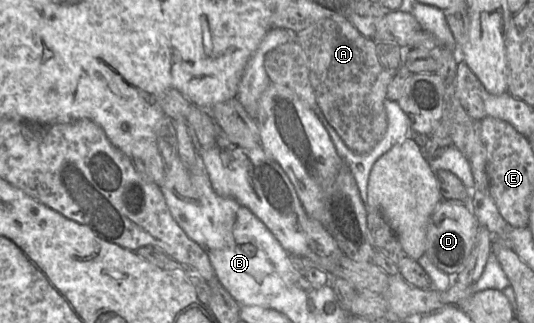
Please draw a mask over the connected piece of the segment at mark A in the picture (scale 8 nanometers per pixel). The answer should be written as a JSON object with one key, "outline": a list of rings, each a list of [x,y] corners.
{"outline":[[[347,17],[319,20],[295,35],[305,50],[309,80],[327,122],[356,154],[371,151],[384,136],[387,114],[384,101],[396,70],[385,68],[377,55],[377,42],[361,34]]]}

